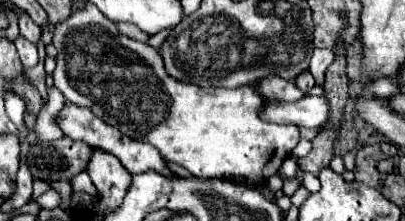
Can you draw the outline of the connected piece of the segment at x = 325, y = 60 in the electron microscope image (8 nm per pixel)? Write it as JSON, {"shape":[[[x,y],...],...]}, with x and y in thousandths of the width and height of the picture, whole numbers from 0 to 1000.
{"shape":[[[778,226],[778,235],[773,235],[763,326],[773,335],[783,389],[798,380],[798,344],[802,344],[802,317],[812,308],[812,290],[822,281],[822,244],[827,244],[822,226]]]}

